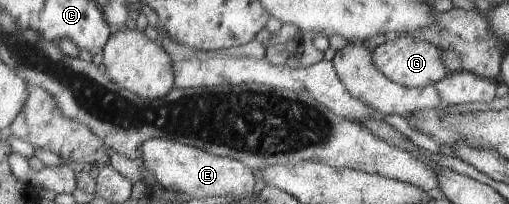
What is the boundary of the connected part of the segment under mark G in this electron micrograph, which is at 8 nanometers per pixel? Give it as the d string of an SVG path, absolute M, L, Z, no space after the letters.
M410 35L390 36L383 44L374 49L374 61L380 71L399 84L421 88L436 83L446 75L444 65L440 61L440 49L427 40L414 41Z

